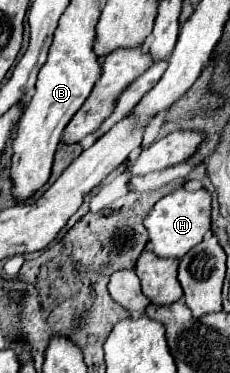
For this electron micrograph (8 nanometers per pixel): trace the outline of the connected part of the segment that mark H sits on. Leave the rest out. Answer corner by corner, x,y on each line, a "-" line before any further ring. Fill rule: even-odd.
177,188
173,194
163,196
149,216
145,218
145,228
149,232
149,242
153,244
153,252
163,258
183,258
193,246
197,246
203,236
211,228
211,194
207,190
189,192
185,188

